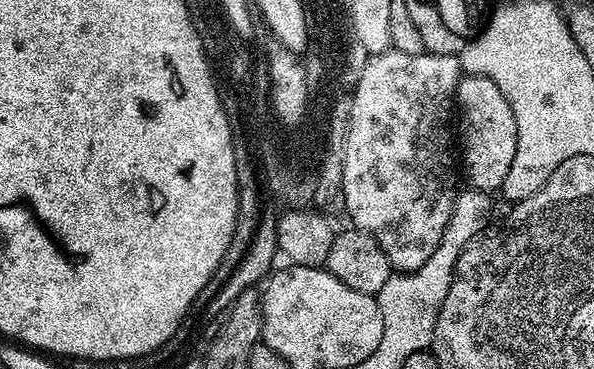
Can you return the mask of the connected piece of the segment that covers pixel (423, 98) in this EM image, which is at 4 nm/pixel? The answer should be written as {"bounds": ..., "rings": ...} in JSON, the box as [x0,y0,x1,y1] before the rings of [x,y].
{"bounds":[342,50,462,272],"rings":[[[395,50],[386,52],[377,52],[367,57],[368,61],[362,64],[360,68],[360,77],[358,78],[359,95],[356,95],[352,114],[349,116],[349,124],[352,127],[352,133],[349,137],[348,161],[345,165],[345,188],[347,195],[342,200],[342,207],[348,211],[351,227],[360,229],[361,232],[370,234],[382,246],[386,258],[397,272],[413,272],[438,250],[442,242],[442,236],[446,226],[452,217],[454,202],[458,185],[456,185],[456,168],[458,172],[458,156],[454,151],[452,153],[452,138],[454,142],[454,101],[456,99],[456,88],[462,77],[460,71],[459,56],[447,56],[438,54],[433,56],[430,52],[422,54],[402,54]]]}

